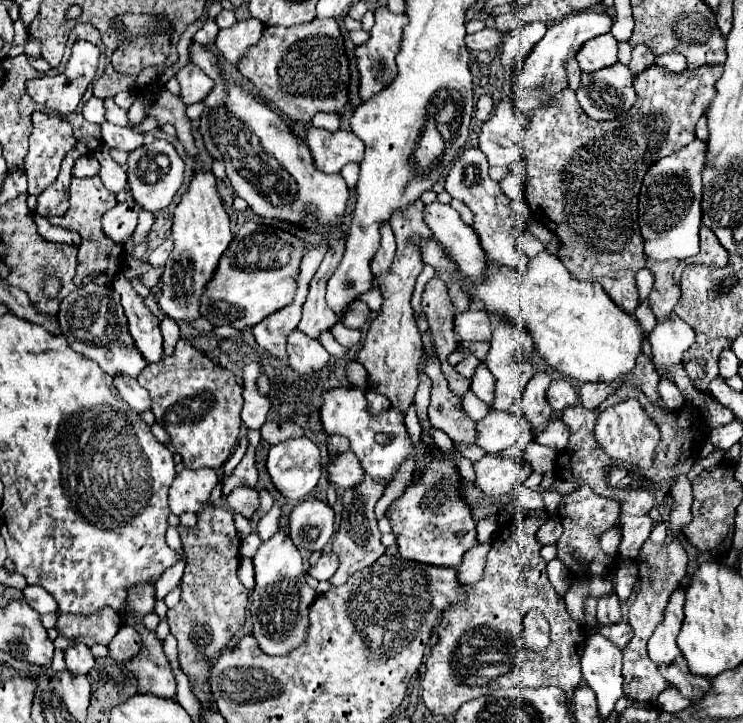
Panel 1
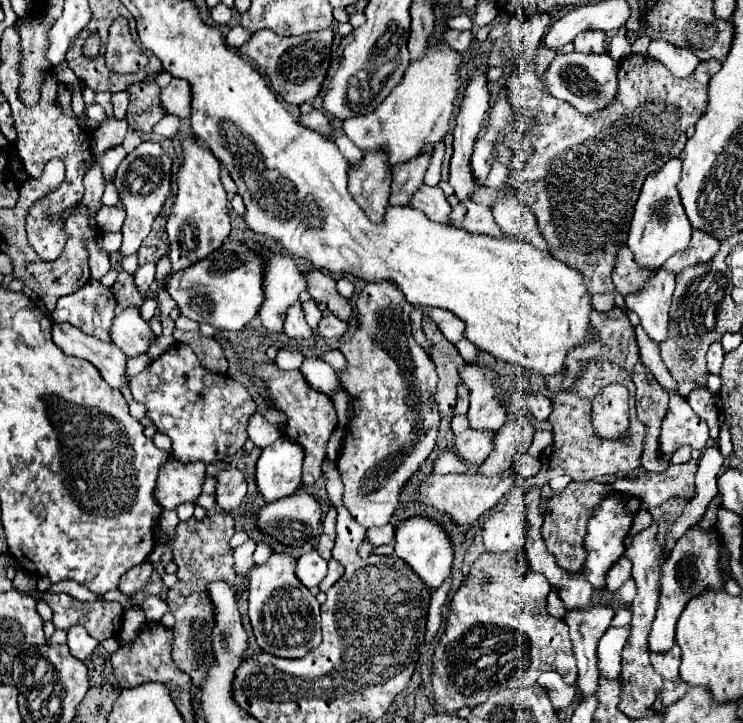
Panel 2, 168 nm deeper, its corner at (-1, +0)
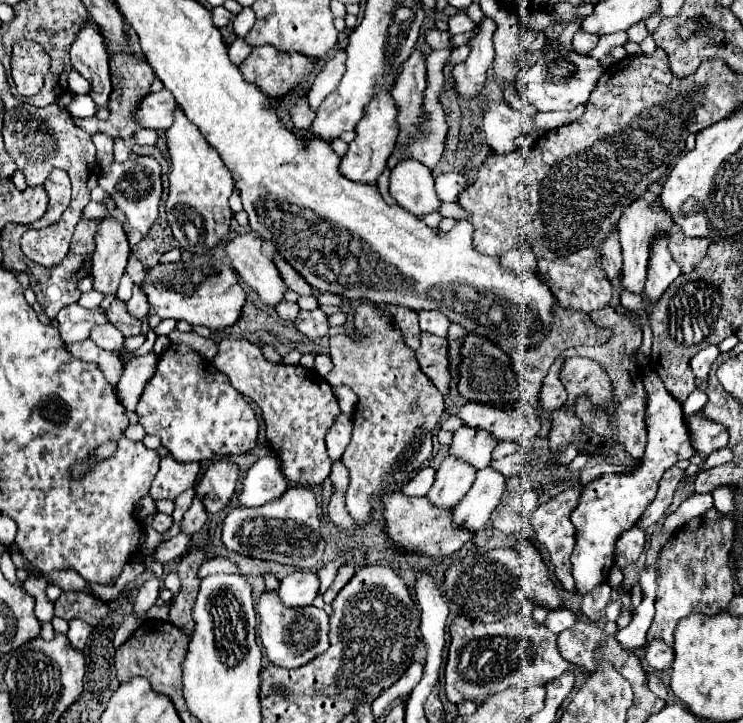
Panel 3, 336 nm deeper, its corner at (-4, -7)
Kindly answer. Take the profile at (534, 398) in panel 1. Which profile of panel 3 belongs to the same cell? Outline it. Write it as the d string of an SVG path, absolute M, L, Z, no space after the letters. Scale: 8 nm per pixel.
M492 466L476 472L476 482L454 510L454 522L466 530L478 532L486 526L492 510L506 490L506 476Z

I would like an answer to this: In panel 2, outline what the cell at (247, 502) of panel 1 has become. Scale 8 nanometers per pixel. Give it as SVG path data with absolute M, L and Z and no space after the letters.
M223 469L215 475L215 499L223 511L233 511L241 505L243 497L247 495L247 483L241 471L237 469Z

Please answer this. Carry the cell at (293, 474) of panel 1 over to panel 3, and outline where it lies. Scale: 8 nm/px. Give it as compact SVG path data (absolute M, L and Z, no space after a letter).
M268 452L248 470L238 502L242 506L256 508L282 498L286 490L288 490L288 480L282 472L282 464L278 456Z

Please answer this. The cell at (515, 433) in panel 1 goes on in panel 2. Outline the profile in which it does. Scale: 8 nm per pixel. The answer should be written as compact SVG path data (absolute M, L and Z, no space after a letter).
M467 429L455 435L451 443L451 453L471 465L481 465L485 457L491 453L491 449L493 449L491 433L475 431L475 429Z

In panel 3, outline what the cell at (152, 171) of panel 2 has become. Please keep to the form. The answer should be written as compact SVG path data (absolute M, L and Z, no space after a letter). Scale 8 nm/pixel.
M138 156L134 160L126 160L122 164L110 164L100 170L98 182L104 190L110 190L112 200L124 212L128 226L138 230L142 238L150 232L150 226L158 218L158 206L162 198L162 178L160 178L160 164L152 156Z

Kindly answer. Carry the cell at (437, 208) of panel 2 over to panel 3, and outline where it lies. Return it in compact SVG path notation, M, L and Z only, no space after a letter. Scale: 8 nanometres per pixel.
M418 160L398 162L390 172L390 196L414 216L438 212L442 204L434 188L432 172Z

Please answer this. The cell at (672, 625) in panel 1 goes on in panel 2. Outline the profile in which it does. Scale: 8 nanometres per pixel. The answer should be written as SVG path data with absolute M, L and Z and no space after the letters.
M693 527L677 541L669 559L663 565L659 607L657 607L657 615L655 615L655 621L651 627L651 635L649 635L651 651L663 653L675 645L675 625L689 599L701 595L707 589L713 589L713 591L725 589L723 567L721 567L719 559L721 559L721 539L719 539L717 531L703 531L699 527Z

